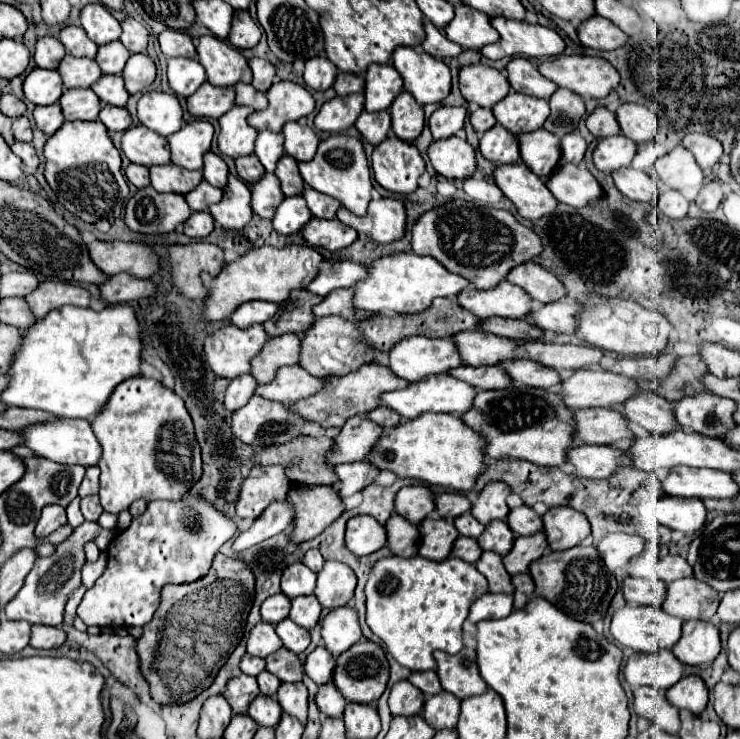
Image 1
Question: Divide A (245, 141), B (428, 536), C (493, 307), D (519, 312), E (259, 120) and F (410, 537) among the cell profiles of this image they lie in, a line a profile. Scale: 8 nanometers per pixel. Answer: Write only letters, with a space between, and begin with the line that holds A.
A
B
C D
E
F

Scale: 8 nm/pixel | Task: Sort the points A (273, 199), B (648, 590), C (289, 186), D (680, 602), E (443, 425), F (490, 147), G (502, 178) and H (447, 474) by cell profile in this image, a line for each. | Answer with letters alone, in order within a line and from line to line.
A
B
C
D
E H
F
G

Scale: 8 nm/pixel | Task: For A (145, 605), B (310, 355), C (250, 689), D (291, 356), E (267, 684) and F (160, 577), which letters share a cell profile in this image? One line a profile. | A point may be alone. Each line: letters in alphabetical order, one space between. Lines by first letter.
A F
B
C
D
E

